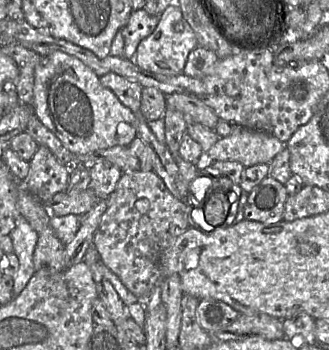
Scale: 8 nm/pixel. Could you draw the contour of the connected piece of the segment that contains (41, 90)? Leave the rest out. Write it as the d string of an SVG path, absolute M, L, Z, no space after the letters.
M61 51L42 56L35 67L33 113L73 155L85 155L130 144L137 137L138 117L118 97L100 83L100 77L79 59Z

